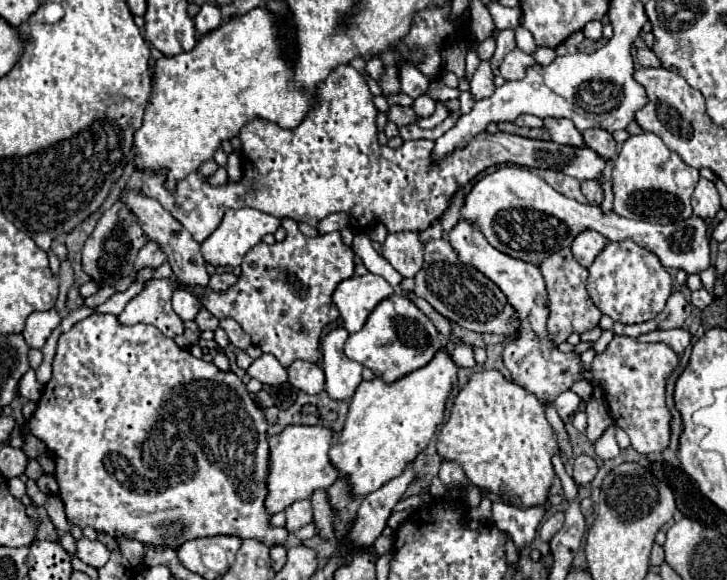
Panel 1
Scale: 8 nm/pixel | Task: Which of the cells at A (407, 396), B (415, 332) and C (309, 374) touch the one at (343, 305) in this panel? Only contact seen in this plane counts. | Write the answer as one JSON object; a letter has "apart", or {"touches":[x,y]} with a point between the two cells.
{"A":"apart","B":{"touches":[372,311]},"C":"apart"}

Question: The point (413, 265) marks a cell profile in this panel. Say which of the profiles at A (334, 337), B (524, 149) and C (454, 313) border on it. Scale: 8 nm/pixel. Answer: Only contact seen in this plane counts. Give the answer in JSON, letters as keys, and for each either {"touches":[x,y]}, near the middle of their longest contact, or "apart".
{"A":"apart","B":{"touches":[403,231]},"C":{"touches":[423,260]}}

